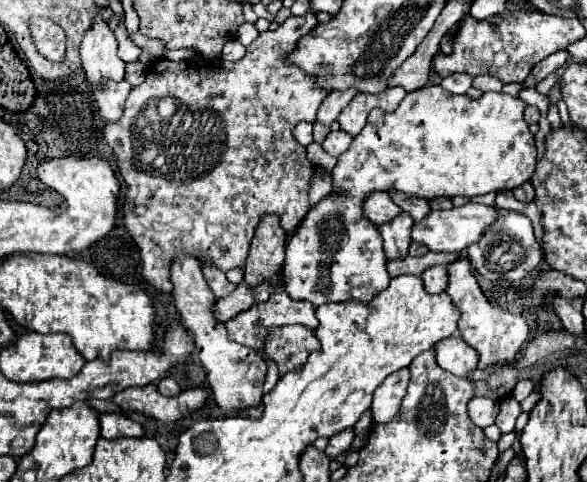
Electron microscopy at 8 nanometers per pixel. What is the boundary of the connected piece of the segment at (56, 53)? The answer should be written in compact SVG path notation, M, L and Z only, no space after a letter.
M46 17L30 19L30 33L36 49L50 61L62 61L64 55L64 31Z

